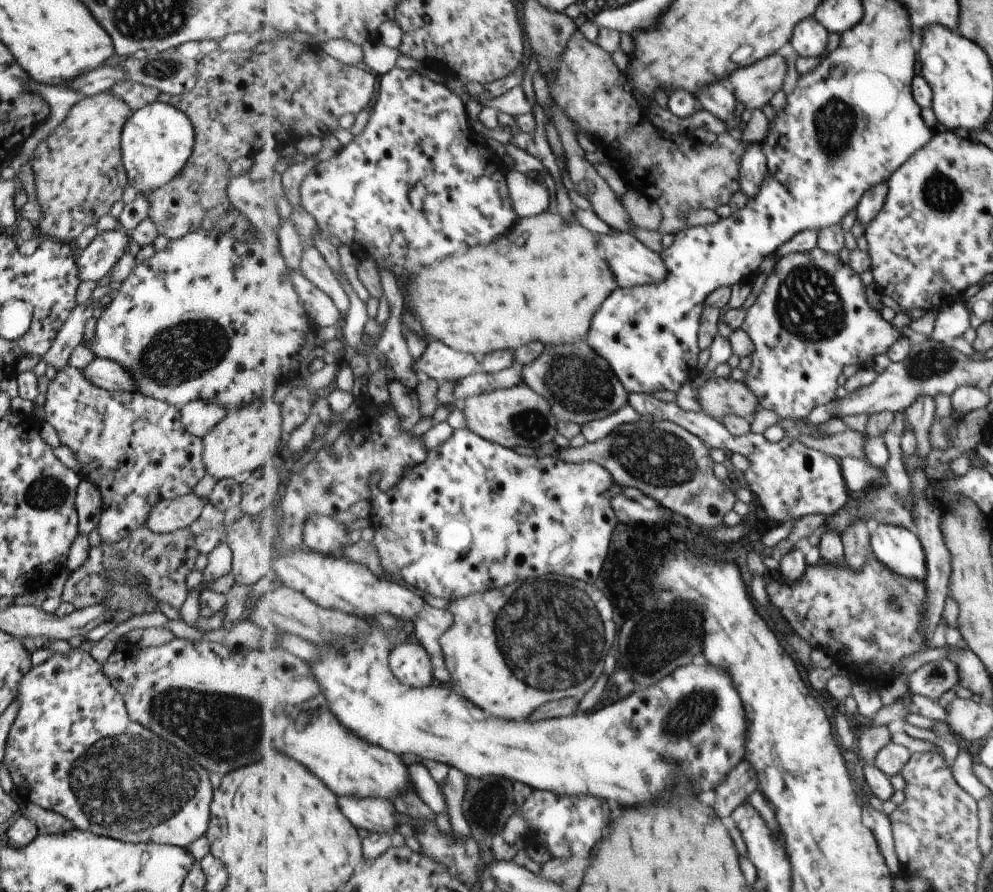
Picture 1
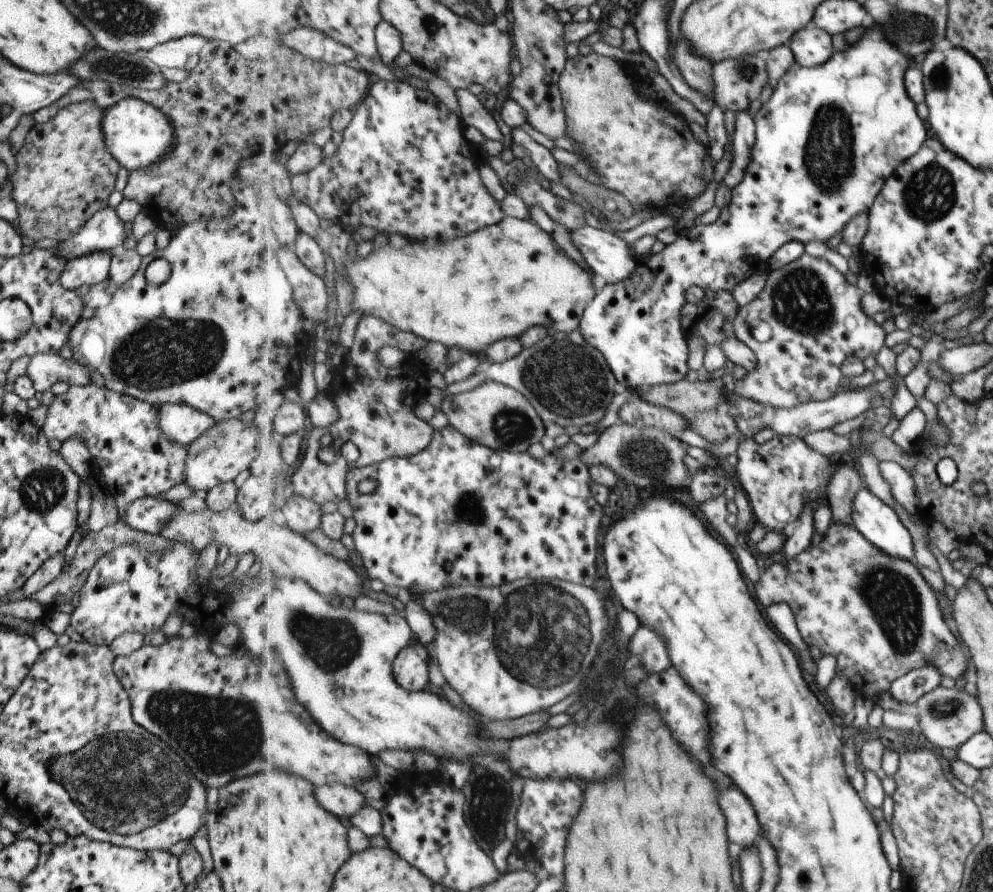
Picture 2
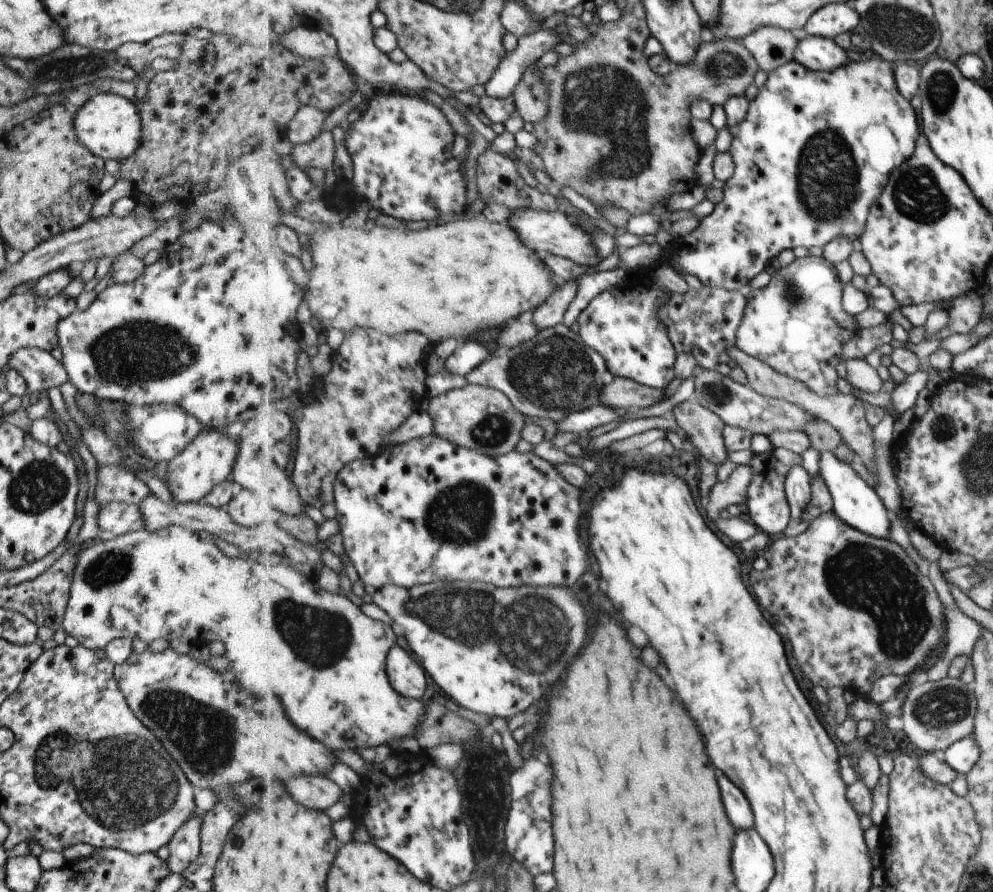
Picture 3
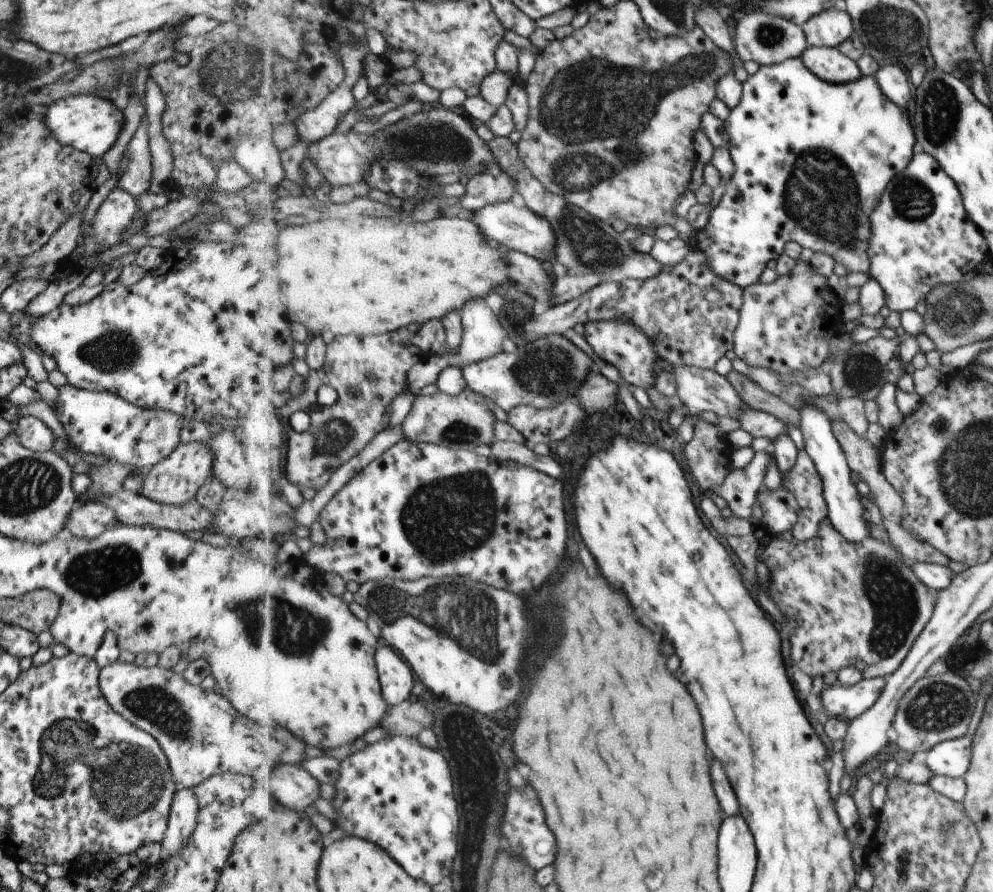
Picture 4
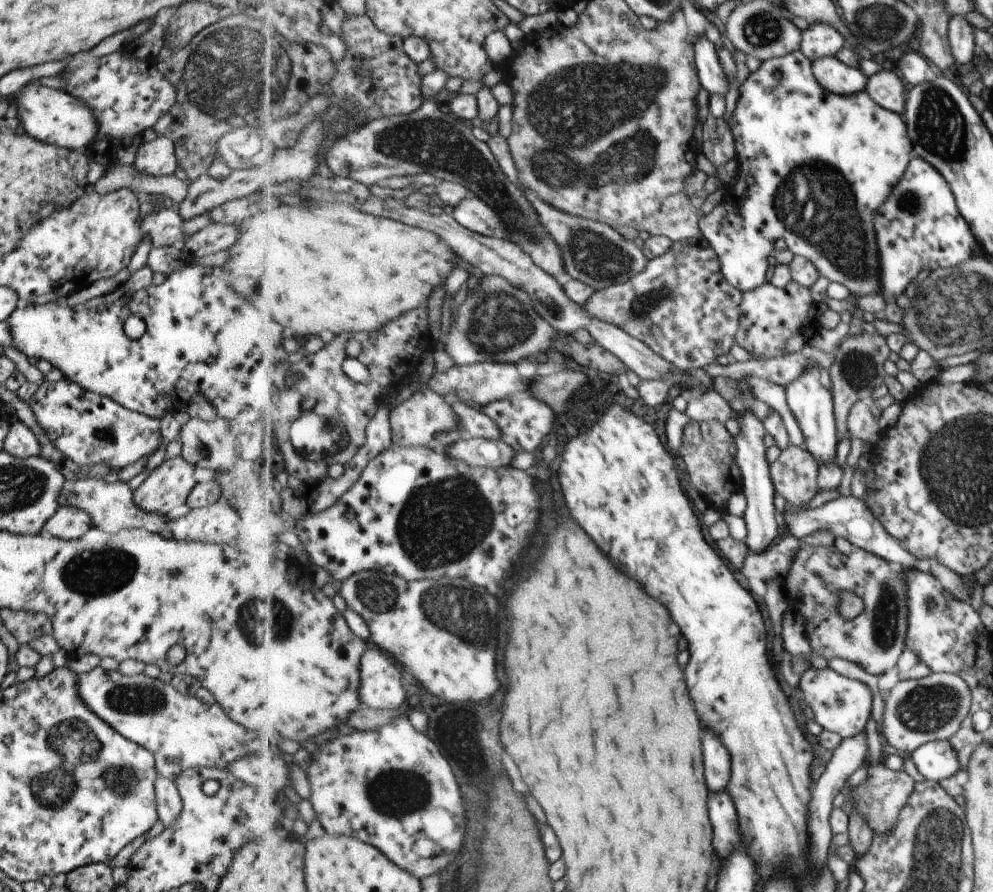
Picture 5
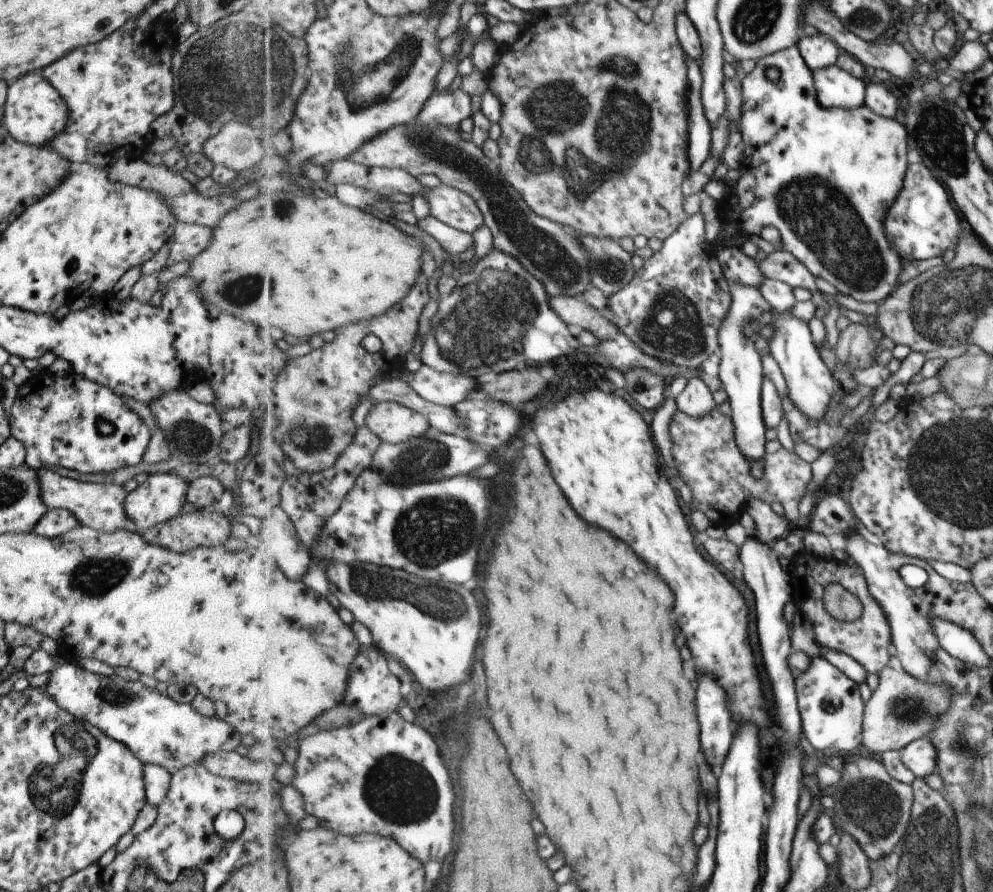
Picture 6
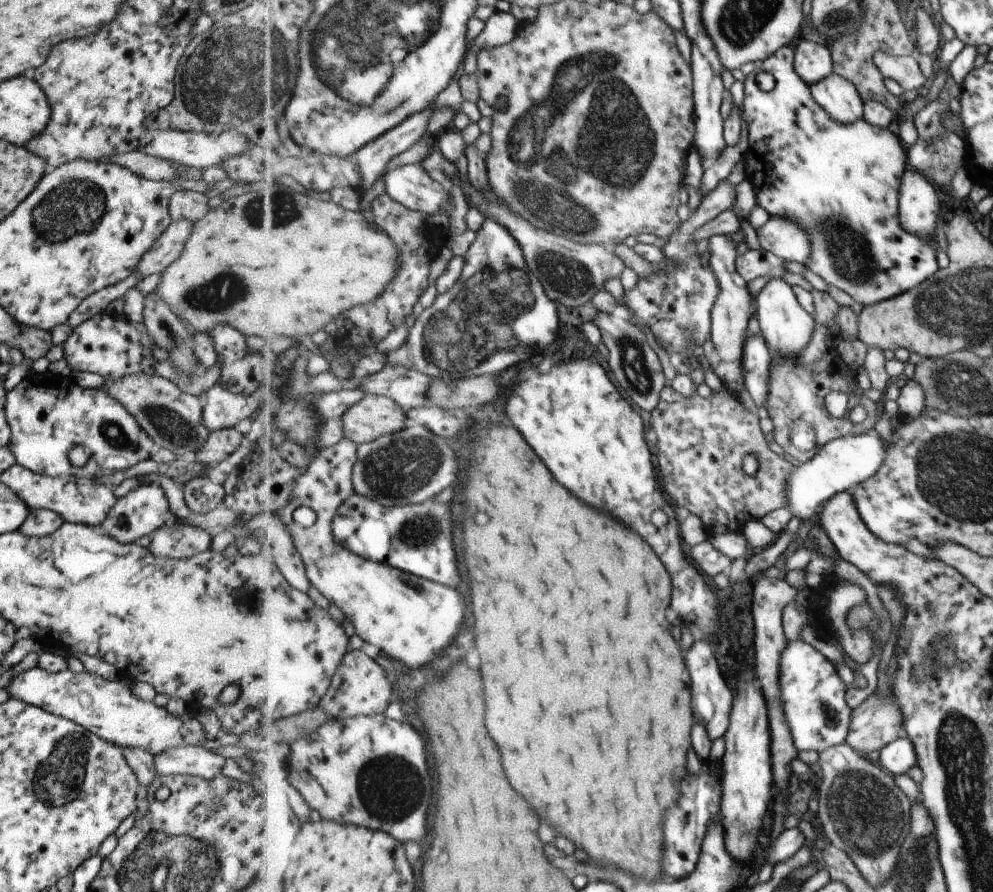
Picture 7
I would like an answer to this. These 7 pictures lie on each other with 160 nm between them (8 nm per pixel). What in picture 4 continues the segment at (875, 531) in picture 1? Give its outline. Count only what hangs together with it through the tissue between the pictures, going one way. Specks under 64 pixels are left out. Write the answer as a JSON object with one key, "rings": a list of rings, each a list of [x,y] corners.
{"rings":[[[815,404],[801,406],[801,433],[804,437],[804,446],[807,453],[814,460],[815,467],[825,487],[826,500],[828,505],[828,516],[835,530],[839,530],[849,542],[859,543],[871,536],[871,523],[867,522],[869,518],[867,508],[863,506],[861,494],[857,490],[853,476],[851,476],[850,464],[847,461],[846,452],[843,451],[842,444],[839,443],[838,436],[835,435],[833,422],[828,416]]]}

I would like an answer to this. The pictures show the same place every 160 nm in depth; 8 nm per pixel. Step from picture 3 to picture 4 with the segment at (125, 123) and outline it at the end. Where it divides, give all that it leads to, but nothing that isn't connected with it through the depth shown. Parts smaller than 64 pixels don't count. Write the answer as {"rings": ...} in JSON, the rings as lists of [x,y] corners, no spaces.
{"rings":[[[93,93],[77,94],[51,101],[45,108],[37,110],[43,114],[43,126],[47,128],[47,132],[61,146],[71,146],[91,158],[100,158],[117,140],[121,121],[125,122],[122,112],[115,108],[112,101],[112,97],[103,100]]]}

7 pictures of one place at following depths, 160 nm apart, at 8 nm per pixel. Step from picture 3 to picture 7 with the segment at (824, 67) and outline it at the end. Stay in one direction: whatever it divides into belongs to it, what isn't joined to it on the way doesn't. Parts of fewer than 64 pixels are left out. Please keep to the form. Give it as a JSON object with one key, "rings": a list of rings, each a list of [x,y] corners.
{"rings":[[[831,73],[811,86],[815,100],[836,120],[851,124],[864,117],[865,99],[854,82]]]}

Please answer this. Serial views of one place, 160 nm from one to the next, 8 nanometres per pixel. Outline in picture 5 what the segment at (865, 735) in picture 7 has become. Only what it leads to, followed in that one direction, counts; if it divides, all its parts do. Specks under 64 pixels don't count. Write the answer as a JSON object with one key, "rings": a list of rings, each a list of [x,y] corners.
{"rings":[[[930,673],[925,678],[899,681],[884,704],[883,738],[889,745],[913,755],[927,742],[947,741],[953,736],[969,711],[970,691],[954,673]]]}

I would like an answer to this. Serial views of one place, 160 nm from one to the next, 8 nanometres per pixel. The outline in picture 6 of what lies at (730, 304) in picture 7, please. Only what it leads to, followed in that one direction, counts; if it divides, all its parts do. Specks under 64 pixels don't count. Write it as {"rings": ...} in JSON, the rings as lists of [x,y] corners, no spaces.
{"rings":[[[731,283],[730,287],[732,305],[719,331],[722,358],[715,372],[721,377],[724,390],[729,396],[738,447],[753,462],[752,475],[761,480],[765,474],[764,454],[765,442],[767,442],[765,440],[767,426],[762,413],[763,362],[755,344],[744,333],[744,328],[749,321],[761,316],[763,312],[771,311],[772,306],[758,288],[739,283]]]}

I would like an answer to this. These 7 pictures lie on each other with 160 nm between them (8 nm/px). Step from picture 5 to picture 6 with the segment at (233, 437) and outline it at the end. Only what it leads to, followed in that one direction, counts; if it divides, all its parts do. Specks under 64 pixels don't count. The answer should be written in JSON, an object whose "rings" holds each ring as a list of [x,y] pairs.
{"rings":[[[183,387],[181,390],[164,394],[147,406],[166,438],[169,458],[175,456],[183,463],[206,464],[209,467],[214,467],[221,461],[218,457],[219,443],[227,427],[221,420],[220,412],[212,405],[195,402],[187,396]]]}

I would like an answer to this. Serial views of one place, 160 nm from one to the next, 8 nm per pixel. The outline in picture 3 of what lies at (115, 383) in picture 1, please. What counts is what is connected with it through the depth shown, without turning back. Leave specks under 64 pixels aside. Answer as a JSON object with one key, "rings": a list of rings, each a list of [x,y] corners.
{"rings":[[[34,347],[19,348],[11,352],[7,356],[7,364],[25,380],[31,395],[46,391],[53,386],[59,387],[60,384],[67,381],[67,374],[61,362],[52,358],[49,353]]]}

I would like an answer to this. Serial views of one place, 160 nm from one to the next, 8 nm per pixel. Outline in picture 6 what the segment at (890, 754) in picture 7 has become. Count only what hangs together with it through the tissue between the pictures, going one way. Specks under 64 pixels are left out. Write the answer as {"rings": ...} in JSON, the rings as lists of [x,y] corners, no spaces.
{"rings":[[[927,737],[912,742],[901,751],[903,762],[917,777],[925,779],[936,770],[936,750]]]}

